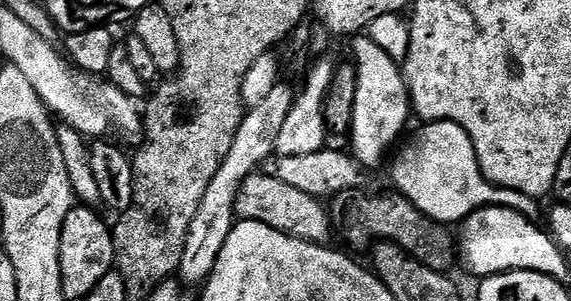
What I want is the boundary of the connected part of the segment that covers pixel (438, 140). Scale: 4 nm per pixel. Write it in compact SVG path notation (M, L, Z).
M453 121L427 122L398 156L392 169L393 185L401 196L414 203L430 218L447 225L463 222L478 209L491 206L516 210L539 224L544 217L541 202L525 192L502 188L485 179L474 151L473 141L464 128Z

